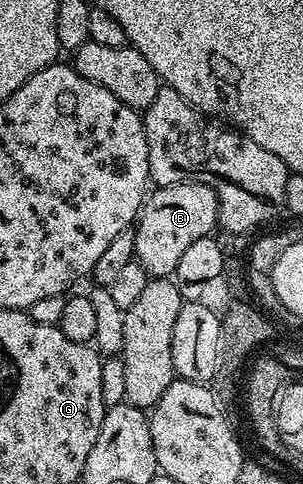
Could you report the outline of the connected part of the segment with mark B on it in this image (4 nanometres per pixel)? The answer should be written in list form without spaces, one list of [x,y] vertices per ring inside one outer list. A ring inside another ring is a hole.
[[[178,182],[152,189],[133,227],[134,261],[141,263],[148,275],[157,278],[174,275],[177,260],[181,260],[185,248],[189,248],[189,244],[194,244],[196,240],[208,237],[216,229],[218,220],[219,201],[213,188],[205,184]]]

